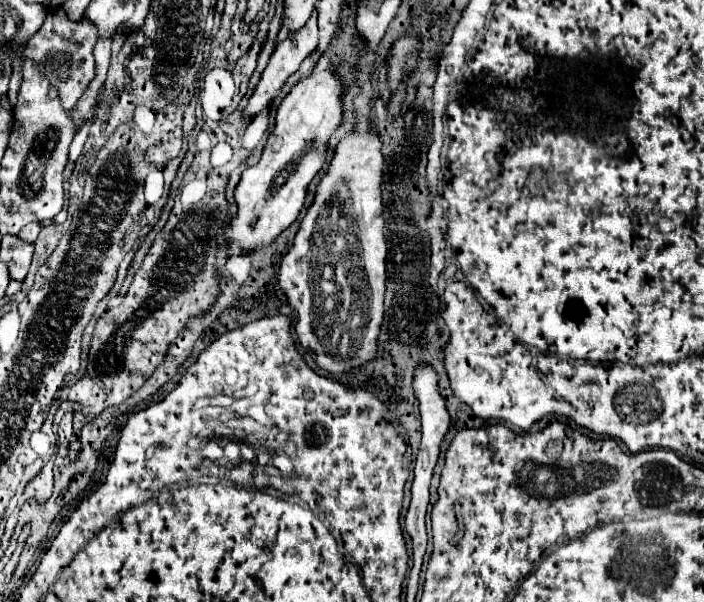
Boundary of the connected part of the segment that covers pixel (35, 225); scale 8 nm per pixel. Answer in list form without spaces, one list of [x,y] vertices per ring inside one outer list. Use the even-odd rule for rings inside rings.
[[[31,222],[31,224],[27,224],[27,226],[21,230],[19,238],[25,240],[25,242],[35,242],[37,236],[39,236],[39,232],[41,232],[41,228],[43,228],[41,222]]]

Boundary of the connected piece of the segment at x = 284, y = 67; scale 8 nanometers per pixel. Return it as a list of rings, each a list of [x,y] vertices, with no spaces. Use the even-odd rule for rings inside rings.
[[[317,10],[315,14],[305,22],[303,30],[299,34],[289,34],[273,52],[253,96],[249,98],[249,104],[245,106],[245,116],[257,116],[281,90],[285,80],[299,70],[301,62],[315,52],[317,48]]]

